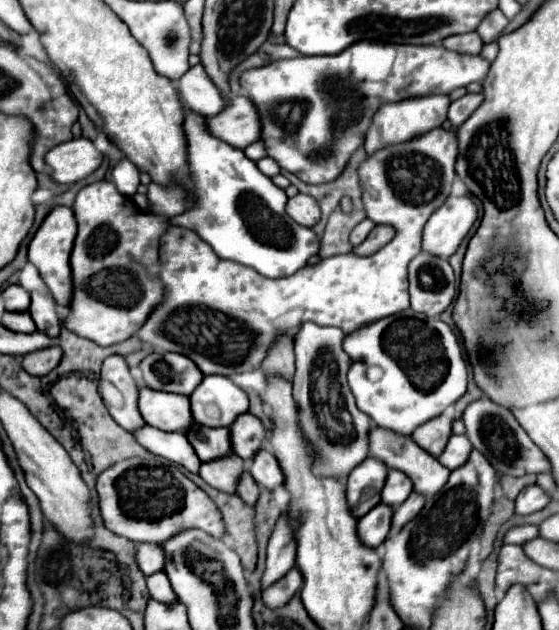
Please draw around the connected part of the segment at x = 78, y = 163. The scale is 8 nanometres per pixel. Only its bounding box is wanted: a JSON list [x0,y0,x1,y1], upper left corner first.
[45,137,103,185]

